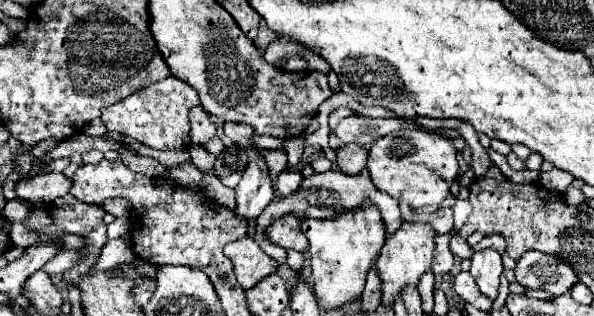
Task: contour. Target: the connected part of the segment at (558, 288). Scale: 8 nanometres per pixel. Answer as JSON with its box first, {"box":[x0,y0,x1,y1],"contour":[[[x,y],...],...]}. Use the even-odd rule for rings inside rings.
{"box":[514,251,578,295],"contour":[[[526,251],[516,261],[514,273],[516,281],[526,289],[544,289],[554,295],[564,295],[578,283],[570,263],[542,251]]]}

